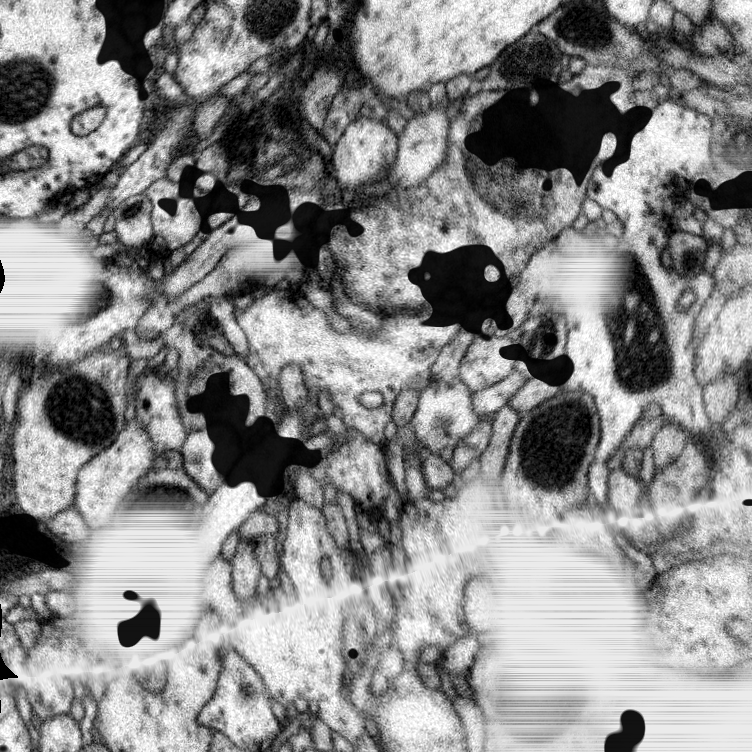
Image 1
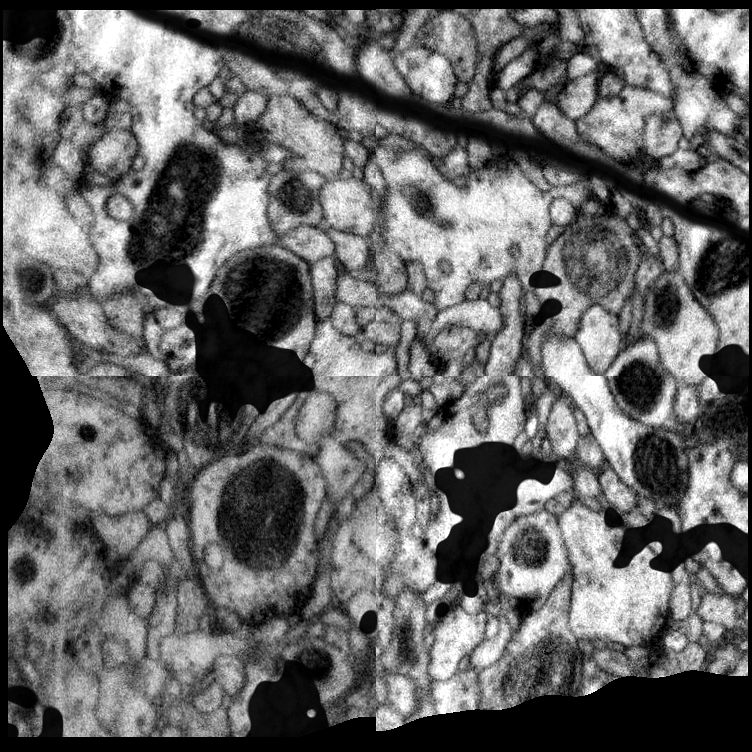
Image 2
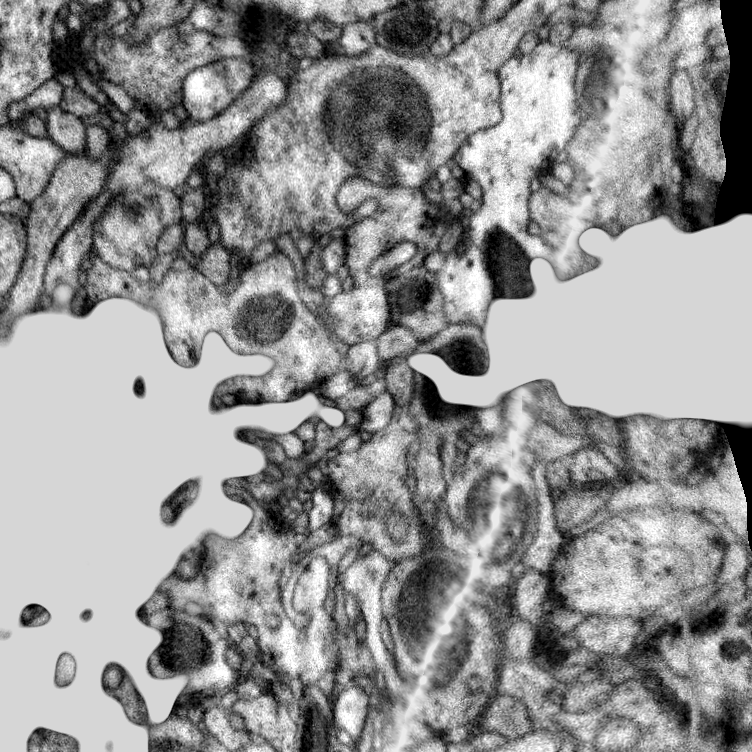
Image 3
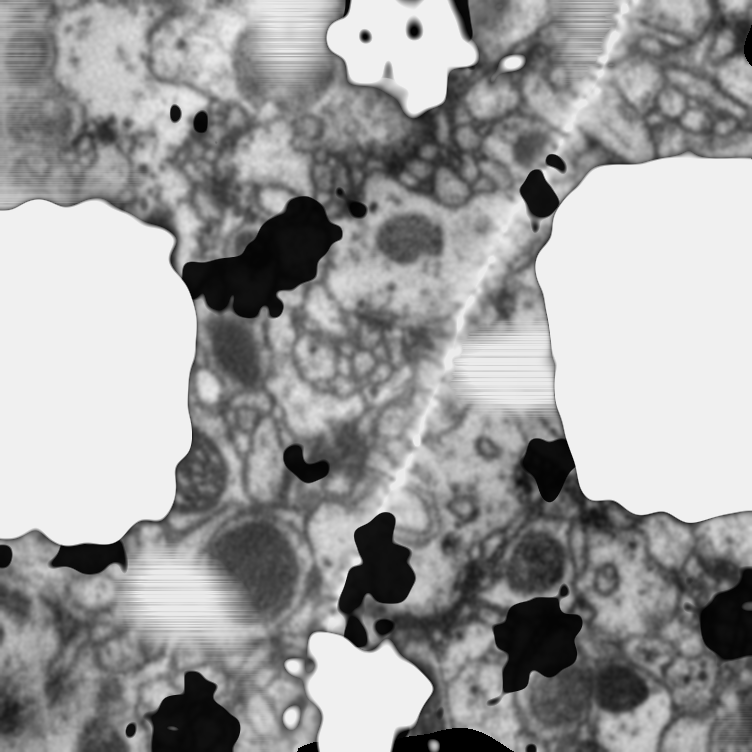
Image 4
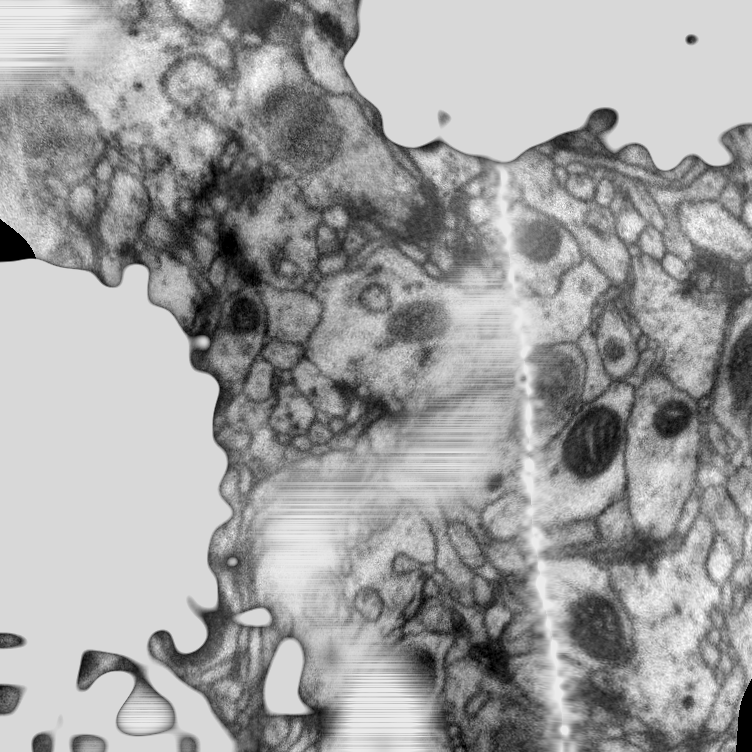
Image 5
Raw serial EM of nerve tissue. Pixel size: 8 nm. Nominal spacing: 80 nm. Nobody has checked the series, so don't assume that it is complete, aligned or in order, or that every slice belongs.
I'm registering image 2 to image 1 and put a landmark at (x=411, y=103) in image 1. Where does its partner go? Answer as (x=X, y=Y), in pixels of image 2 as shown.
(x=378, y=29)

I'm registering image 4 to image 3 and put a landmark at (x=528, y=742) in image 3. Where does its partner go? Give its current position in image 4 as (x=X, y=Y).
(x=166, y=688)

